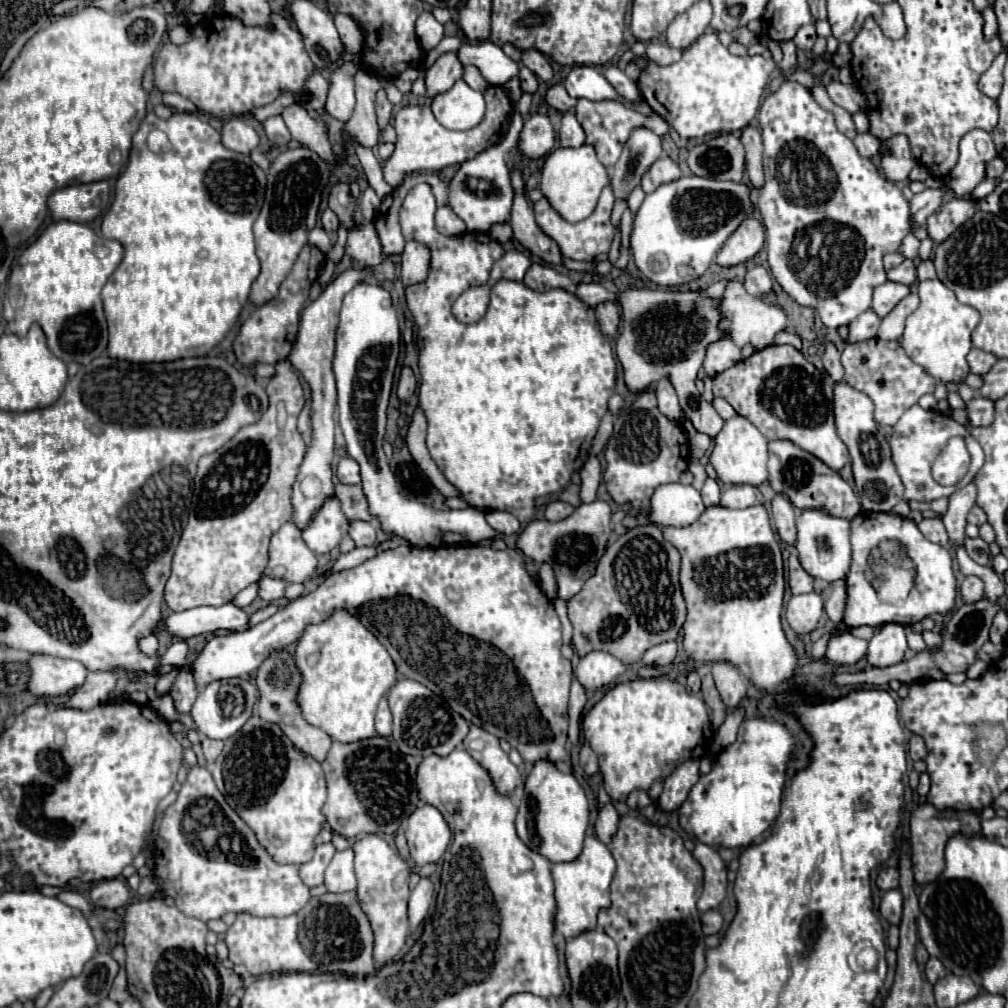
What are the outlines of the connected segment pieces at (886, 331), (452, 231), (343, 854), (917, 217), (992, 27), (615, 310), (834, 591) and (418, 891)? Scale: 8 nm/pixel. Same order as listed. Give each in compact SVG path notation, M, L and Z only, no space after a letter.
M913 290L909 296L905 296L883 320L879 326L879 338L881 340L899 340L903 336L903 328L905 328L905 320L907 316L919 306L919 296Z
M447 206L437 210L437 214L435 214L435 226L445 236L457 236L457 234L463 232L463 220L457 214L453 214L453 210L447 208Z
M353 848L337 850L331 864L325 870L325 888L331 894L351 892L357 888L357 878L353 872Z
M939 186L939 188L925 188L923 192L915 194L911 200L911 220L913 220L913 228L925 224L927 216L933 214L941 204L943 204L943 196L949 188L947 186Z
M988 5L982 13L984 19L983 33L986 40L991 40L998 36L998 22L993 5Z
M601 302L595 306L595 316L599 320L601 332L605 336L615 336L621 316L619 316L619 306L615 302Z
M839 580L831 586L831 596L825 602L825 612L831 618L833 624L839 624L843 618L843 608L845 608L845 582Z
M421 878L421 882L411 890L411 898L409 898L411 932L415 932L417 926L423 922L423 918L427 916L431 900L433 900L433 884L429 878Z

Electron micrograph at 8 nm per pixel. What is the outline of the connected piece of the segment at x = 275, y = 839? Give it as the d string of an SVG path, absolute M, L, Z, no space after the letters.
M257 714L245 722L245 726L233 736L225 740L225 748L221 756L211 764L213 780L219 788L219 792L225 796L227 804L247 822L247 826L257 834L259 842L267 848L267 852L273 856L279 864L303 864L313 858L313 840L319 834L319 830L325 826L325 816L321 814L321 806L327 798L325 788L325 774L321 770L321 764L315 758L309 758L303 750L297 750L289 738L281 732L277 724L271 724Z

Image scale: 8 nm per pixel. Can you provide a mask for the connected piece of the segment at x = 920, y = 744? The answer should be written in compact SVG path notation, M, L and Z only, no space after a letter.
M913 734L911 740L909 740L909 756L913 760L923 760L927 756L927 746L925 746L923 738L917 736L917 734Z

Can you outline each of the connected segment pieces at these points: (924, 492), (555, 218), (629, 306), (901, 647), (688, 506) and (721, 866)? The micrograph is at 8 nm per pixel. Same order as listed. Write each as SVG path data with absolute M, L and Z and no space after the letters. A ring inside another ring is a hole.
M911 406L901 418L899 422L893 426L893 436L889 438L889 444L891 444L891 452L893 452L893 462L895 462L895 468L903 480L903 486L905 486L905 498L907 500L935 500L935 498L941 498L941 496L951 496L955 490L959 490L961 486L969 484L977 470L983 466L983 450L979 446L979 442L969 434L967 426L963 424L957 424L951 416L943 416L941 412L937 410L923 410L921 406ZM953 436L961 436L965 438L965 444L967 444L967 450L971 454L971 466L969 466L969 472L967 476L955 484L955 486L941 486L933 480L931 476L931 464L933 460L937 458L937 454L941 452L941 448L949 442L949 438Z
M607 186L603 192L601 192L601 198L599 198L599 204L597 208L593 210L593 214L577 224L571 224L567 220L563 220L549 204L547 198L541 198L539 202L535 202L533 210L535 210L535 220L539 224L539 228L549 236L553 238L559 248L561 248L561 254L565 258L571 258L571 260L593 260L597 254L601 252L609 252L611 248L611 242L613 242L613 226L611 226L611 210L613 210L613 204L615 204L615 196L611 192L611 186Z
M643 288L623 290L619 296L623 308L623 326L617 340L617 358L625 370L625 382L631 392L647 390L653 382L669 376L683 412L693 422L697 432L715 438L725 420L717 410L703 400L695 388L697 372L705 358L705 346L723 338L717 330L719 302L709 300L699 292L673 292L673 288Z
M925 618L922 621L912 625L885 624L881 626L873 638L869 640L869 650L867 650L867 662L871 666L893 666L903 660L903 654L907 650L907 634L911 630L923 632L923 630L932 630L935 622L931 618Z
M689 484L659 486L651 498L651 522L661 526L689 526L703 510L701 494Z
M697 842L693 856L699 860L699 864L705 870L703 878L703 894L697 902L697 910L703 914L705 910L717 908L727 892L727 868L725 862L721 860L719 852L703 842Z

